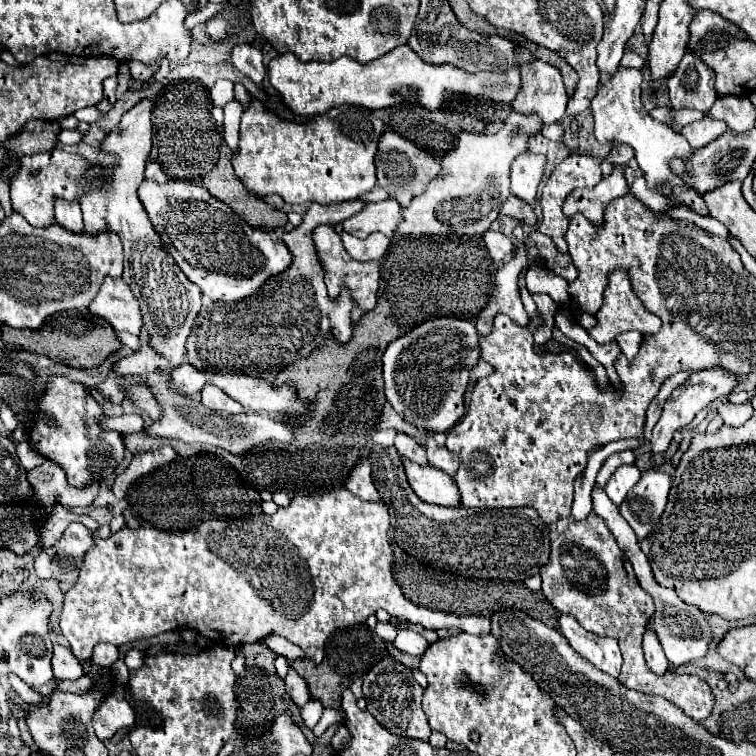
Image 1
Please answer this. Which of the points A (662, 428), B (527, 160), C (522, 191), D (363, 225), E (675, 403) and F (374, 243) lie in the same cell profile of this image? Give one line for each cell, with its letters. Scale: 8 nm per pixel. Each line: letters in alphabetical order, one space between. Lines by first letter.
A E
B C
D
F

